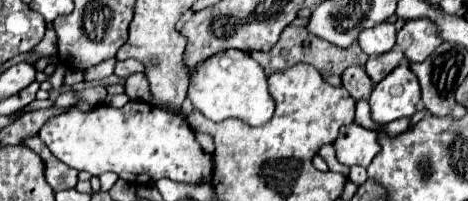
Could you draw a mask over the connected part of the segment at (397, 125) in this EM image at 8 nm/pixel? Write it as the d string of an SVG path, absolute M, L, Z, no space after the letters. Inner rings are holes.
M409 118L395 120L395 122L391 122L391 124L385 126L385 134L387 134L389 138L395 138L395 136L399 136L399 134L403 134L403 132L407 130L407 124L409 124Z

